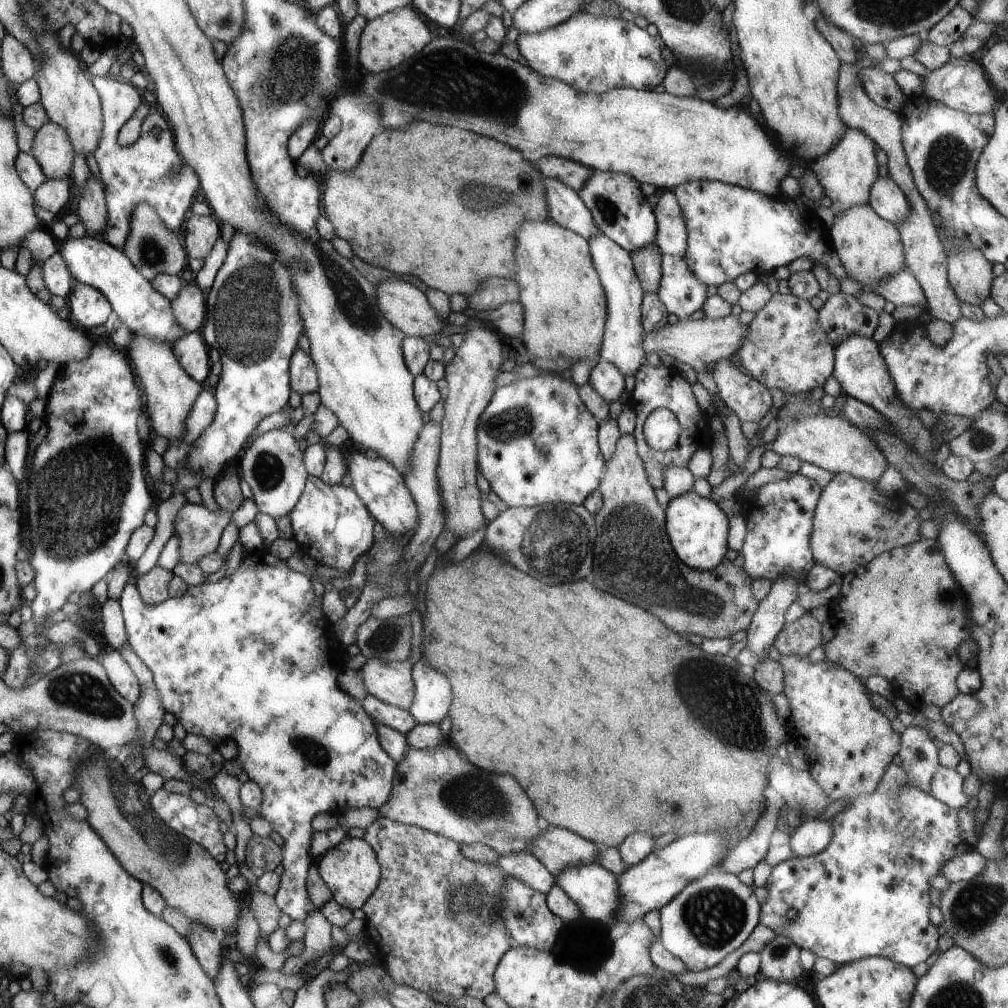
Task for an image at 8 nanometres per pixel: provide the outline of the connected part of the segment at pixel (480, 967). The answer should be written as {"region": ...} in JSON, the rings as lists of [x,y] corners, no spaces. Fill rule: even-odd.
{"region":[[[378,817],[368,828],[365,828],[363,839],[371,844],[374,852],[377,853],[377,859],[381,865],[381,880],[376,891],[370,895],[366,904],[362,907],[365,914],[368,939],[373,942],[379,950],[384,968],[392,976],[396,985],[404,985],[428,994],[444,994],[448,998],[460,998],[461,996],[470,996],[485,1000],[486,996],[492,995],[496,991],[496,970],[499,960],[504,953],[513,948],[514,942],[511,936],[507,935],[503,920],[501,917],[502,903],[499,902],[499,892],[501,886],[508,878],[498,865],[485,865],[469,858],[466,858],[461,851],[461,844],[458,841],[450,840],[444,835],[423,829],[418,825],[407,825],[388,817]]]}

